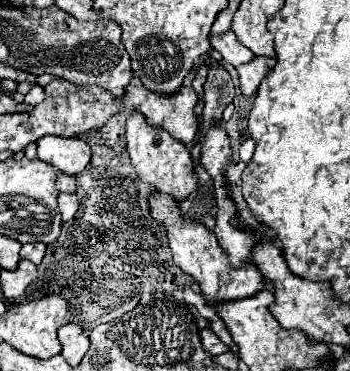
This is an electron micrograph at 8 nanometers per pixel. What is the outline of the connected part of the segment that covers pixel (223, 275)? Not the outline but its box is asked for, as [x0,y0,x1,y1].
[148,190,264,306]

